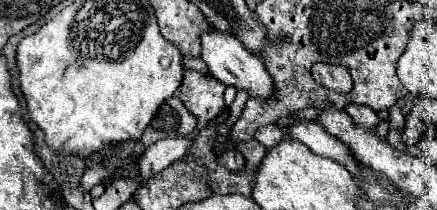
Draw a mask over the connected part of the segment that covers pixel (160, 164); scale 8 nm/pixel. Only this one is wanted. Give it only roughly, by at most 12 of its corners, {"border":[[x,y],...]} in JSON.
{"border":[[158,139],[140,157],[140,177],[182,159],[192,139]]}

